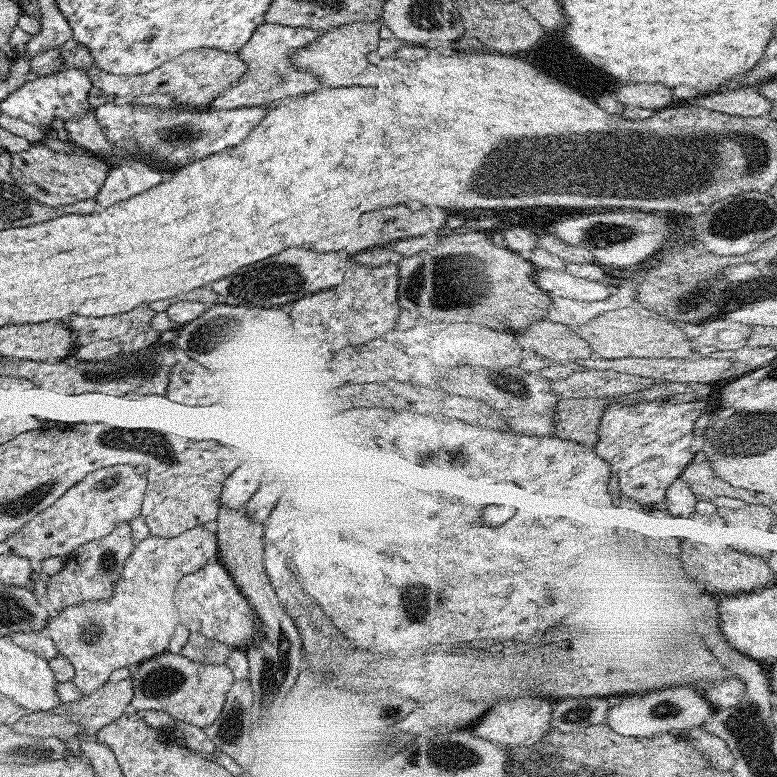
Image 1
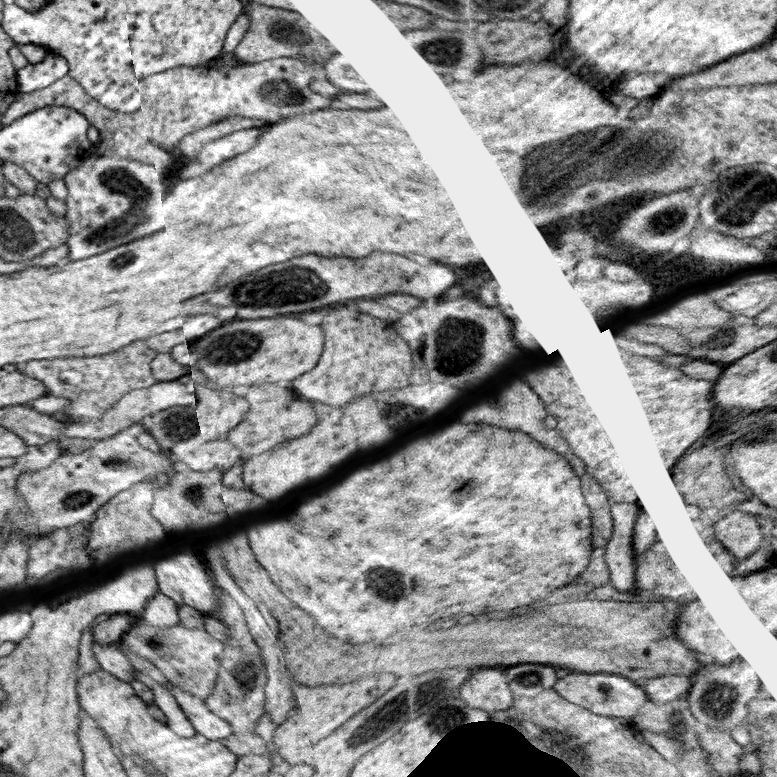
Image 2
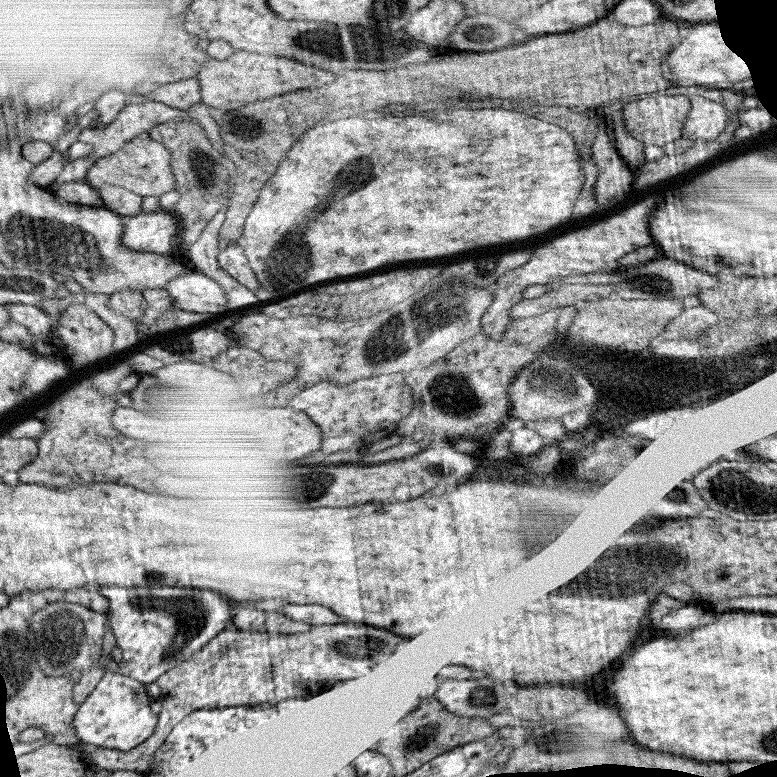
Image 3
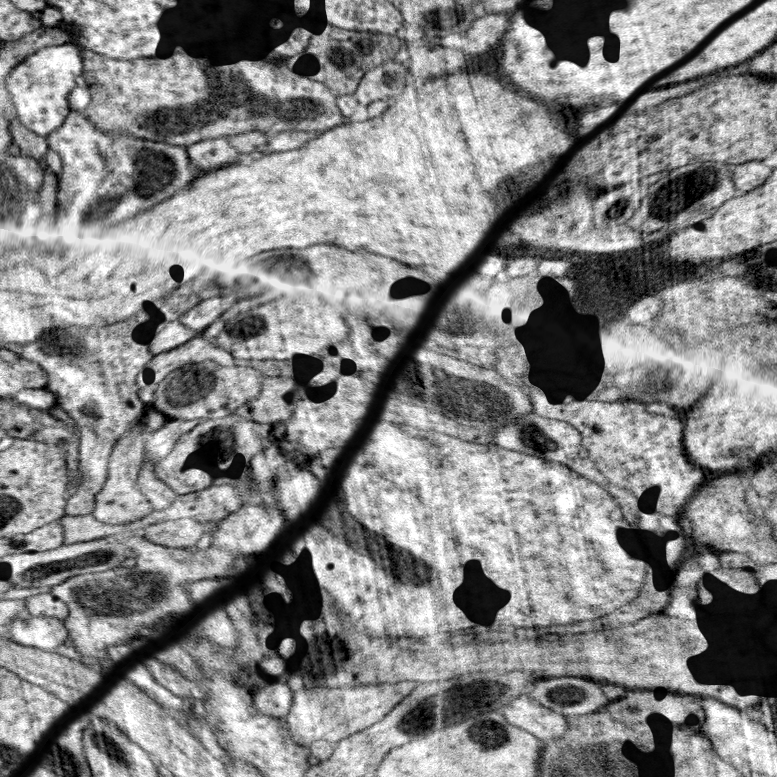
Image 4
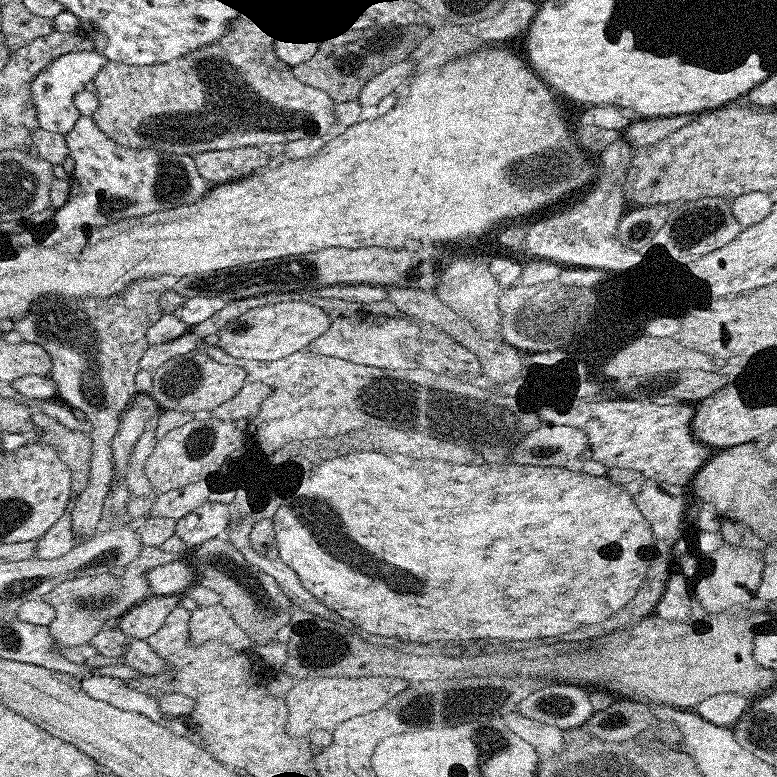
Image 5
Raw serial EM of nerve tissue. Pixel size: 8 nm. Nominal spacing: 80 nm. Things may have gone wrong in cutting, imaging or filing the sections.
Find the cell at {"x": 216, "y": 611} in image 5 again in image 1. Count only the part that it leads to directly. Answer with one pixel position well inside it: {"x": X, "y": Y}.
{"x": 183, "y": 691}

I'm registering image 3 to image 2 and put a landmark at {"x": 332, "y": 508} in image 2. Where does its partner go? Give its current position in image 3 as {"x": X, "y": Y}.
{"x": 333, "y": 252}

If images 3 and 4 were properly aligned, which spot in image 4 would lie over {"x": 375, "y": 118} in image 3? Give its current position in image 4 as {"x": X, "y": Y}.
{"x": 445, "y": 628}

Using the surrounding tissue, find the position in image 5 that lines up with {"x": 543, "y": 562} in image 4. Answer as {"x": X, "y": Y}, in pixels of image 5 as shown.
{"x": 541, "y": 571}

